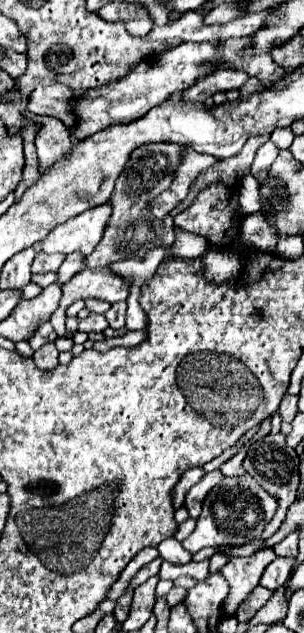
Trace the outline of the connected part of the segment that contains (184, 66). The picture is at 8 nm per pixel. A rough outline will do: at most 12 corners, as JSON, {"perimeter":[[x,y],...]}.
{"perimeter":[[184,42],[76,100],[84,140],[128,124],[222,68],[220,42]]}

